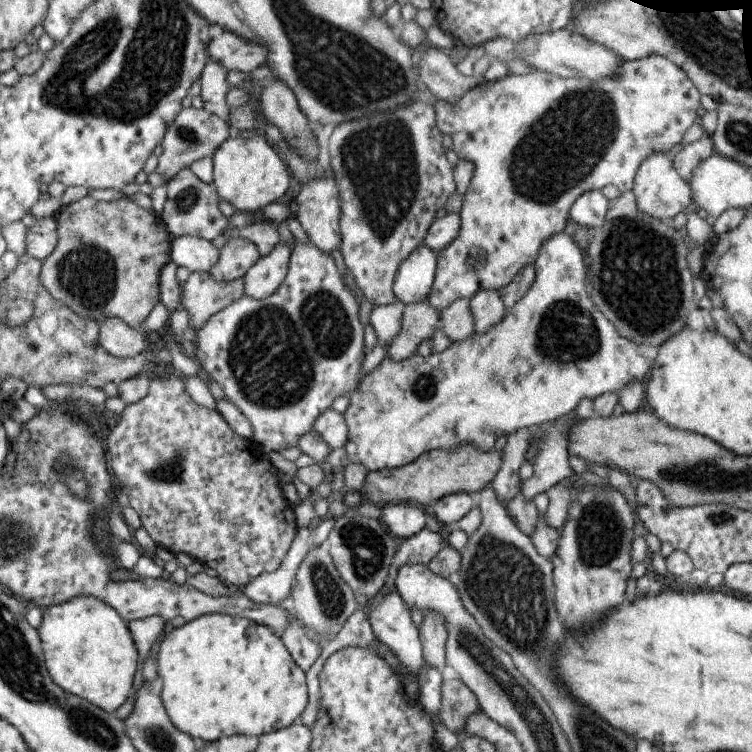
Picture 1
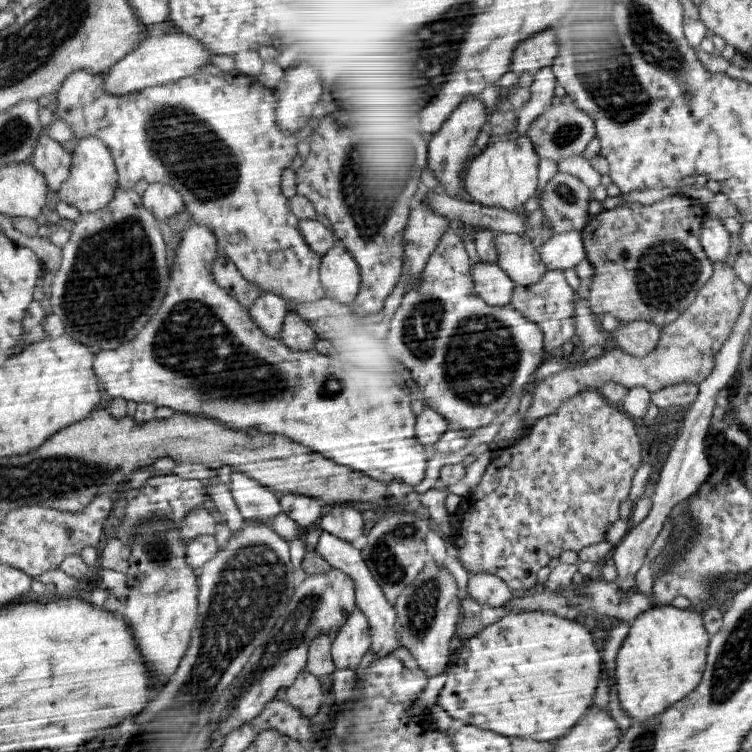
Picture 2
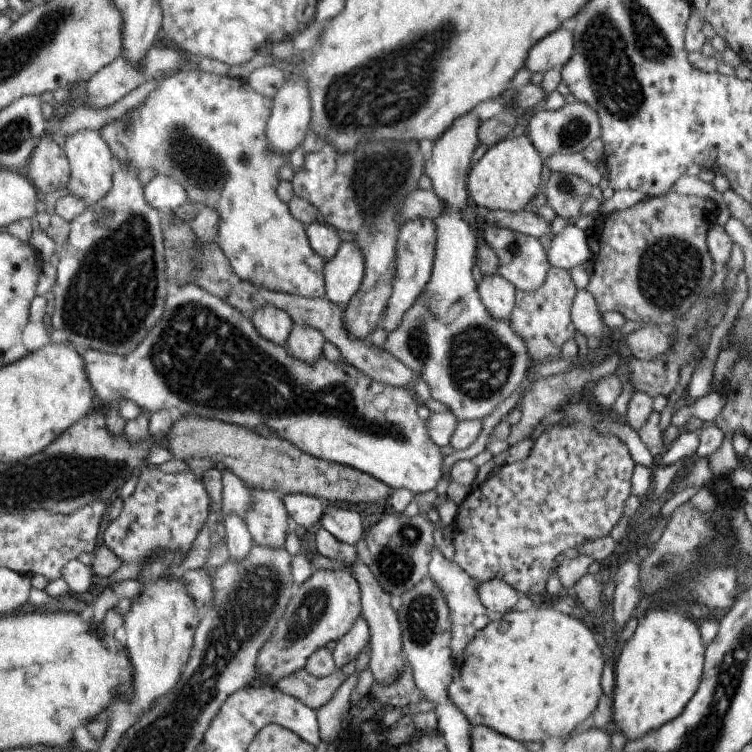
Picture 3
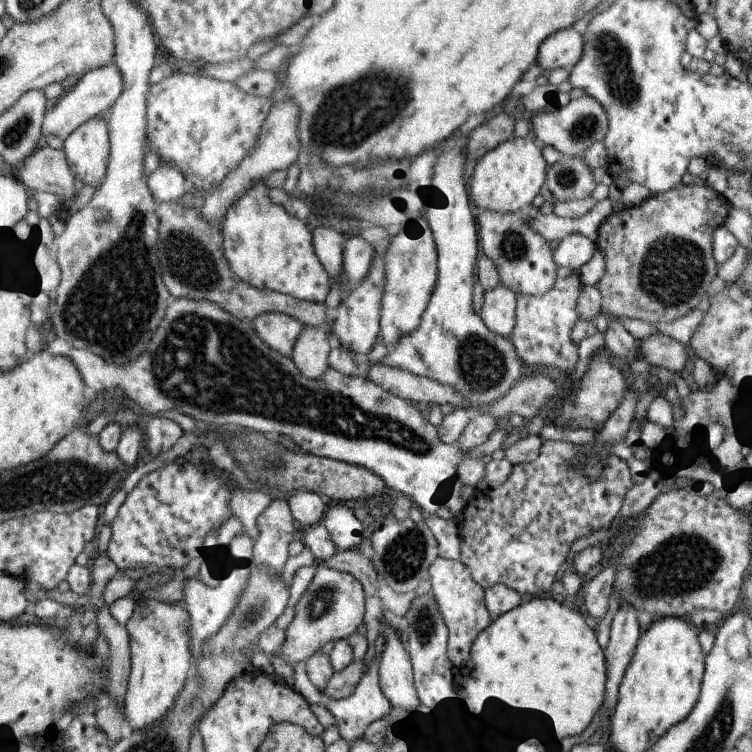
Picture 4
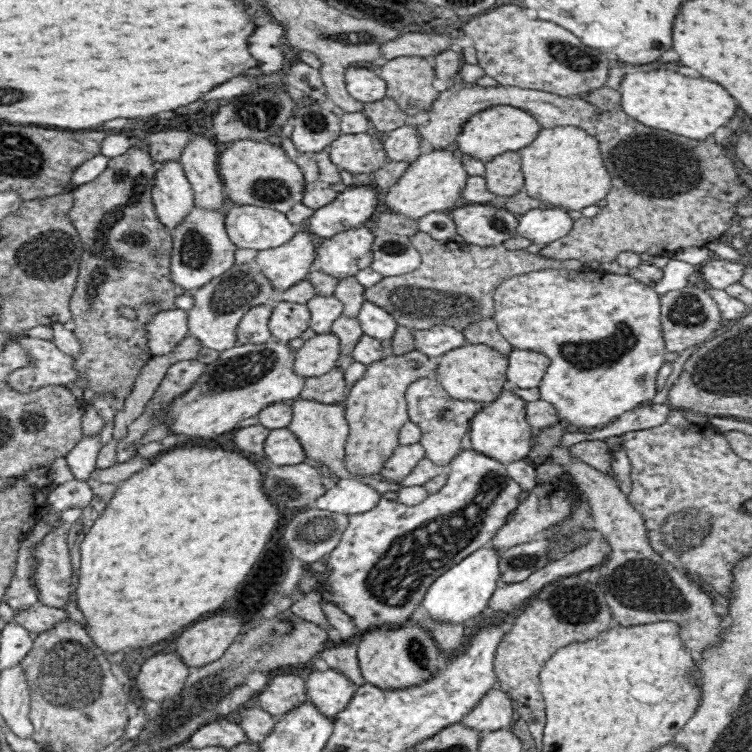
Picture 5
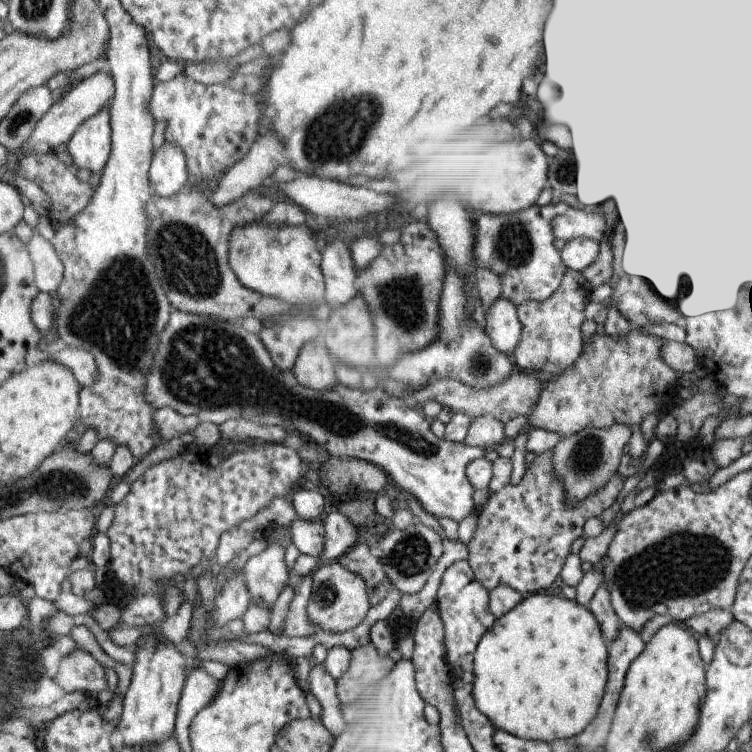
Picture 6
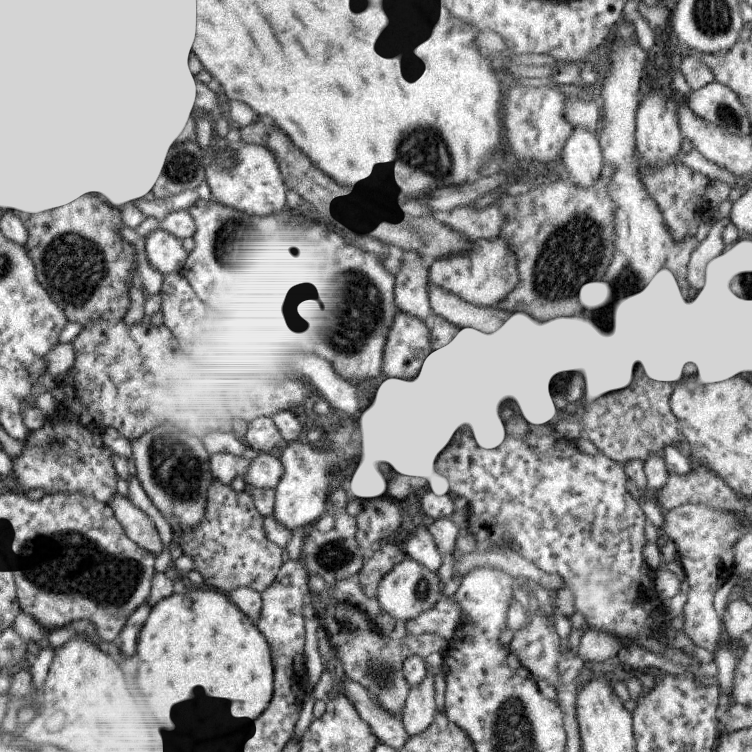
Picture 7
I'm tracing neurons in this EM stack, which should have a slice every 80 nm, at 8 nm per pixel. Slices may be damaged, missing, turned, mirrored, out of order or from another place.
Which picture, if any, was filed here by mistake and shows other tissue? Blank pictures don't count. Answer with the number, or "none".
5

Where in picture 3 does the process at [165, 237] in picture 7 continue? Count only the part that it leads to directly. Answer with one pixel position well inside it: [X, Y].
[569, 249]

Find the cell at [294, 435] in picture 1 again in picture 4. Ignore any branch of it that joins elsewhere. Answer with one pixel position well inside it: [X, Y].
[452, 346]

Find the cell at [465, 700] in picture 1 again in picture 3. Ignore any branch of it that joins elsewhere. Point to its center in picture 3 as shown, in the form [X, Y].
[316, 692]

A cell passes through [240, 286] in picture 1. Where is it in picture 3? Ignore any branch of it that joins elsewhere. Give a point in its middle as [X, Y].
[543, 319]

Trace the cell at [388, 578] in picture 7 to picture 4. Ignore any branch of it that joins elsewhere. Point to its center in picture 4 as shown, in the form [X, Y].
[336, 606]

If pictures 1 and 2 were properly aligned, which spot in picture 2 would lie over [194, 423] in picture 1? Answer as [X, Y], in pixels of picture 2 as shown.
[557, 423]

